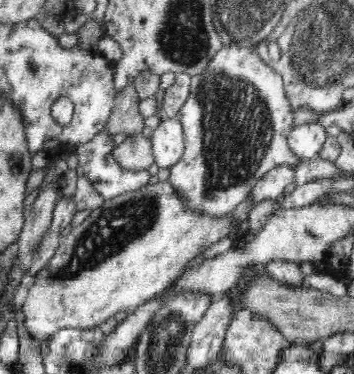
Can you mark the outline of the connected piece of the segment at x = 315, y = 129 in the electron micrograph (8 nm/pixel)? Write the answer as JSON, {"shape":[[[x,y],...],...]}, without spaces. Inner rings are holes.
{"shape":[[[318,122],[297,124],[290,131],[287,143],[298,159],[310,160],[319,155],[327,136],[325,127]]]}

